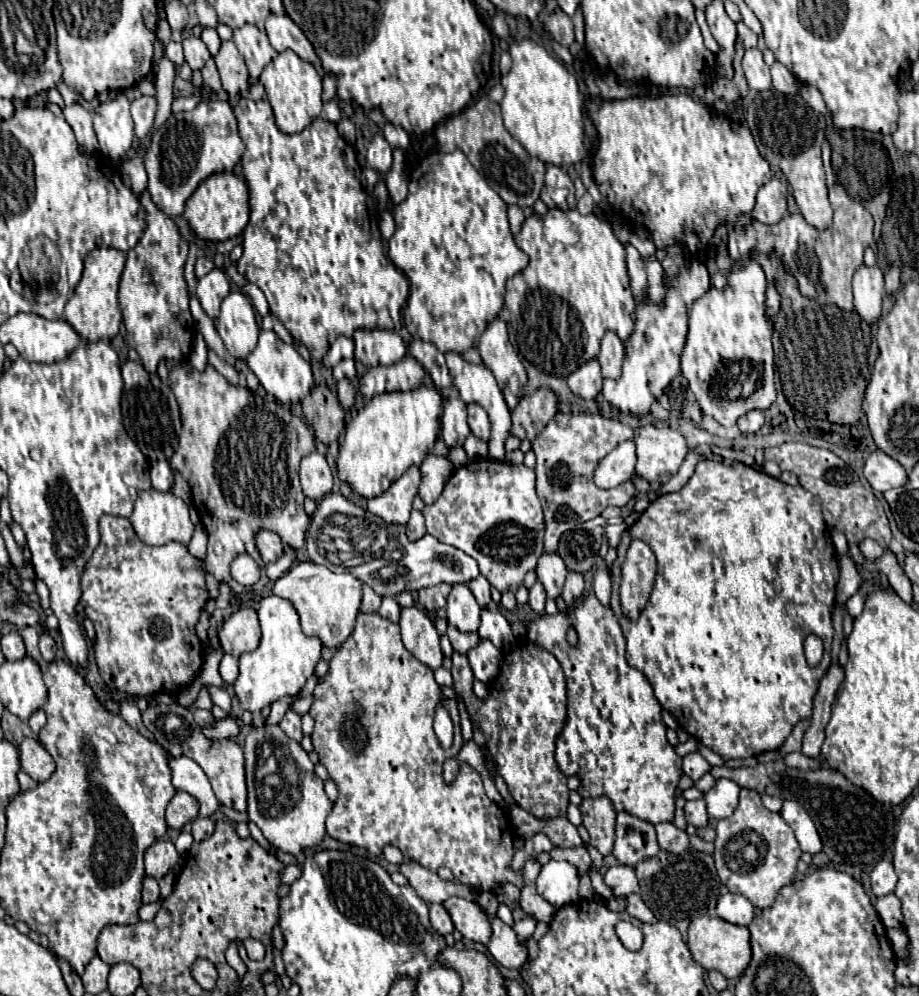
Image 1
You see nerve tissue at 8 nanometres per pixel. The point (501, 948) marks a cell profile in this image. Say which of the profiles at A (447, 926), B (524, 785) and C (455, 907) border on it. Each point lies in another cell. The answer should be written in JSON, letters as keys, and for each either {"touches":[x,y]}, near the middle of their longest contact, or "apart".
{"A":"apart","B":"apart","C":{"touches":[491,933]}}

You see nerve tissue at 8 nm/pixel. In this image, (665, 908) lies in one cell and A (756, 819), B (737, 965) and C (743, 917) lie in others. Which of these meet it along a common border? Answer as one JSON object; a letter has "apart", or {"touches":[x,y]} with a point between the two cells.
{"A":{"touches":[716,870]},"B":{"touches":[703,915]},"C":{"touches":[716,904]}}

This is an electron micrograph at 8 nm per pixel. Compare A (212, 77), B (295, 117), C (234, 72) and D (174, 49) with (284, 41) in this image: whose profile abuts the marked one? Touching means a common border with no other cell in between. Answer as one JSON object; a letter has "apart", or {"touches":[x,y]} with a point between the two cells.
{"A":"apart","B":{"touches":[298,56]},"C":"apart","D":"apart"}

